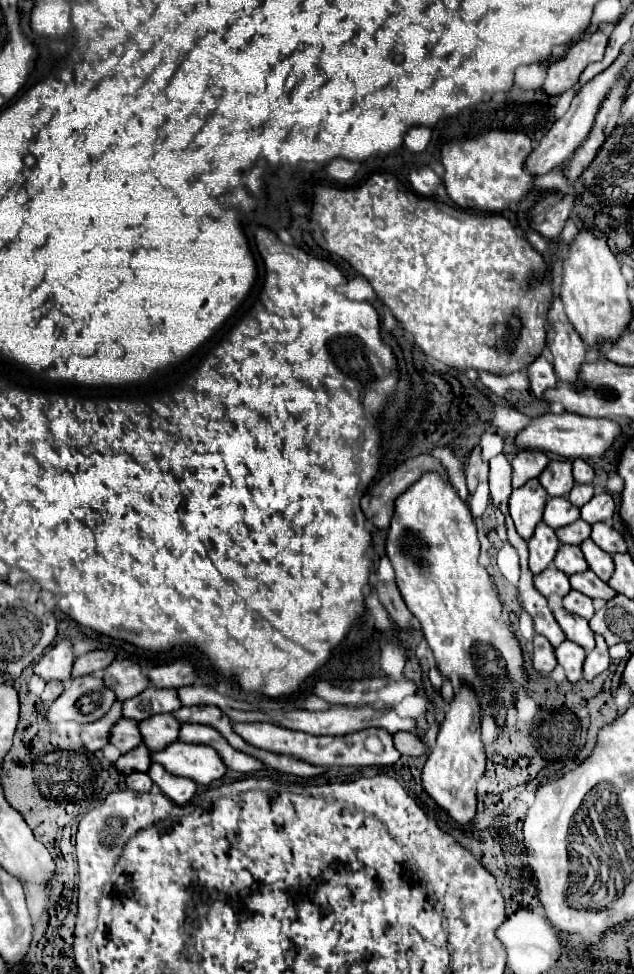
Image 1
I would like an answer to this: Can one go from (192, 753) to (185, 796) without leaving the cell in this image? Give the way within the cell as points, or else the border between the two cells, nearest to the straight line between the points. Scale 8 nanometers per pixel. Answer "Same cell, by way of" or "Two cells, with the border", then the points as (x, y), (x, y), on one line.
Two cells, with the border (152, 763), (159, 763), (170, 775), (192, 780), (198, 785)

